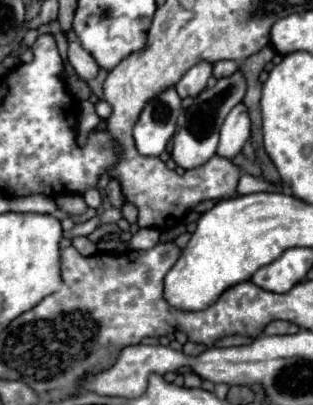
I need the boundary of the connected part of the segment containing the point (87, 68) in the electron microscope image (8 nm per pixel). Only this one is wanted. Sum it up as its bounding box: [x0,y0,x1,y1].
[67,31,99,81]

